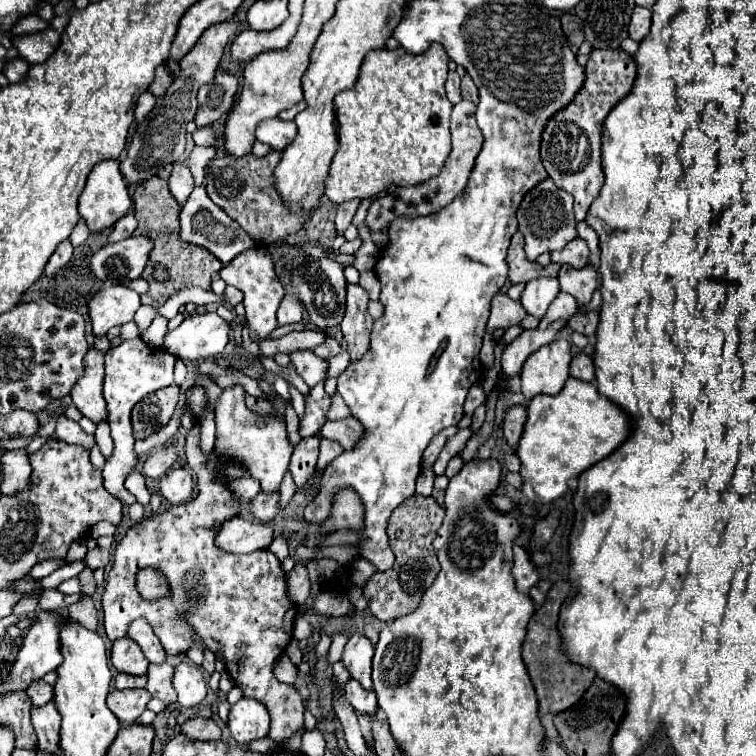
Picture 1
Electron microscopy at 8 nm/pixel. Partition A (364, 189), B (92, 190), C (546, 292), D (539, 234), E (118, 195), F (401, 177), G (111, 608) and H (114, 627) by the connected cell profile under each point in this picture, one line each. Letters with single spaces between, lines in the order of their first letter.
A F
B E
C
D
G H

